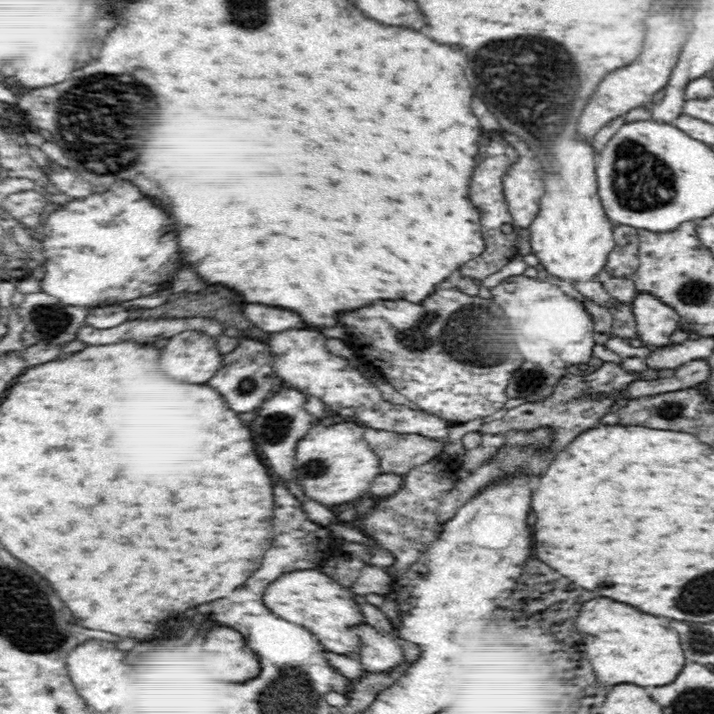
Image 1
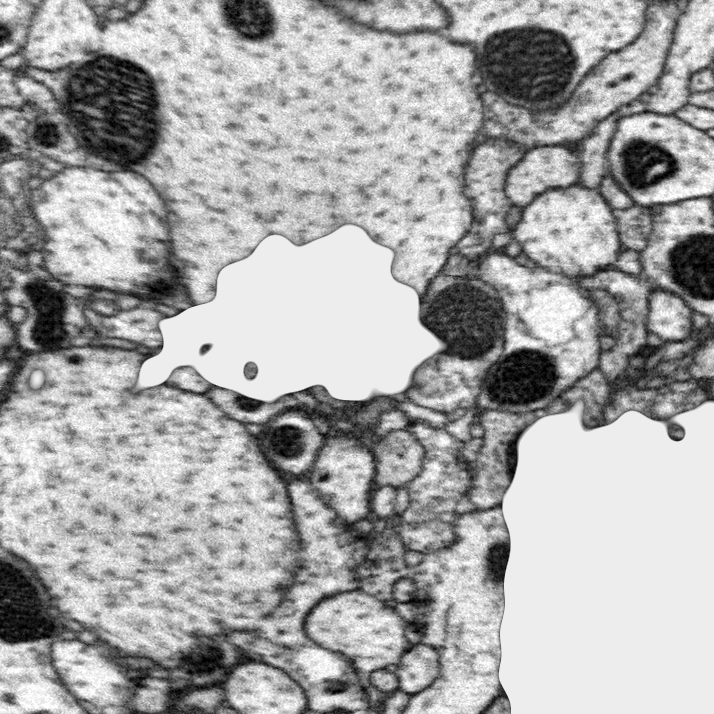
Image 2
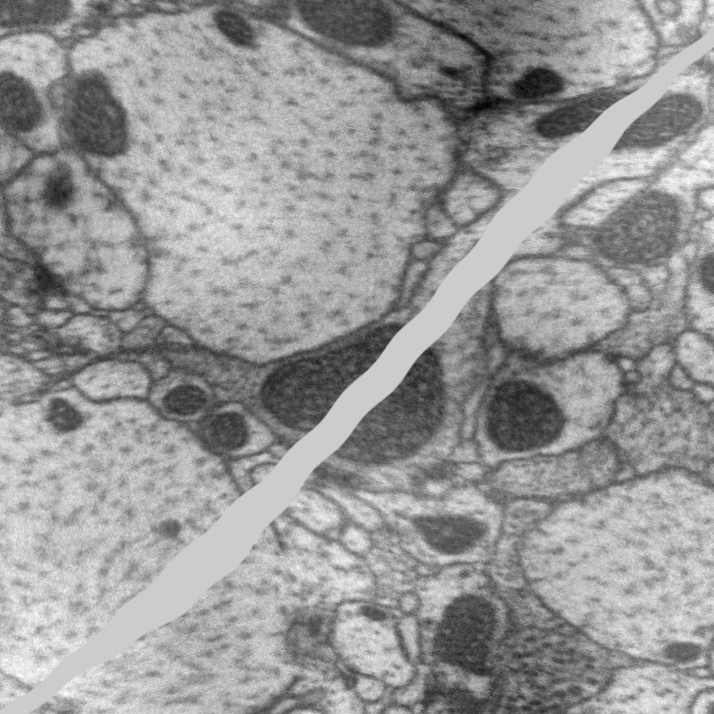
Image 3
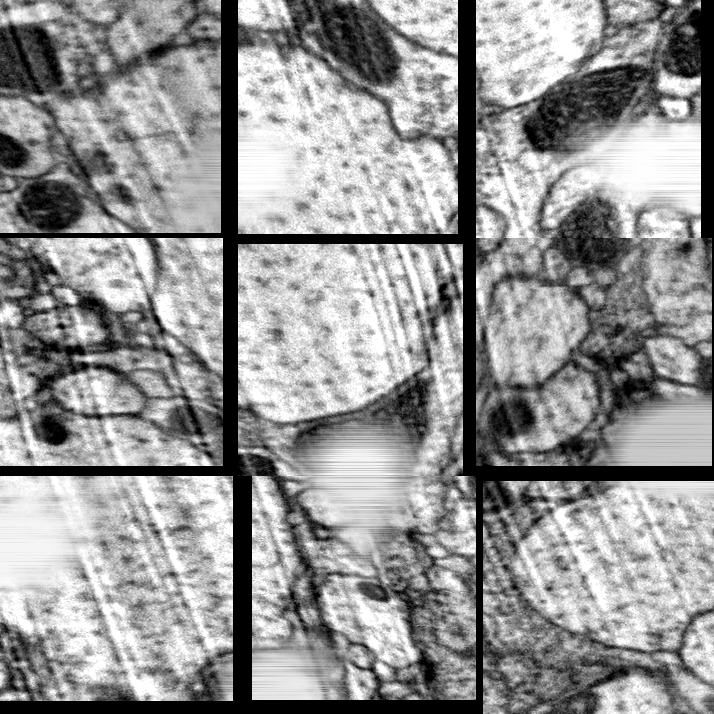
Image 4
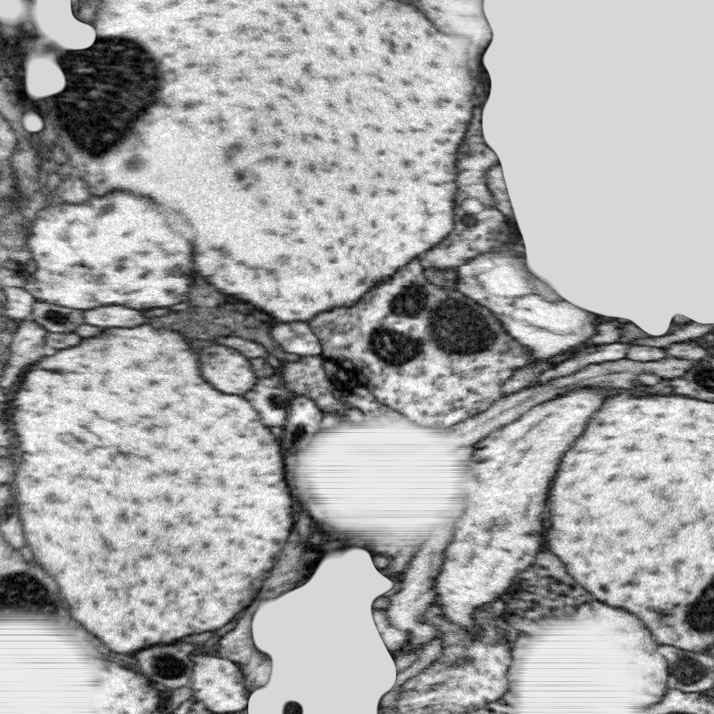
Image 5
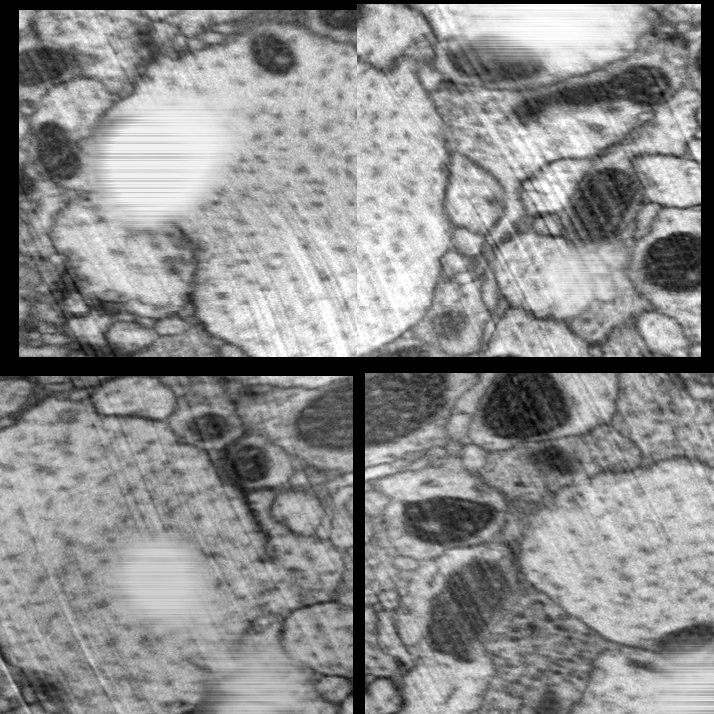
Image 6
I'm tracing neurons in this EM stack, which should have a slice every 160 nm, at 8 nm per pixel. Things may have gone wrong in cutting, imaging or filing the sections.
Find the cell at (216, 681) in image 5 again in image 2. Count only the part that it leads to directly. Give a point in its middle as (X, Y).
(265, 695)

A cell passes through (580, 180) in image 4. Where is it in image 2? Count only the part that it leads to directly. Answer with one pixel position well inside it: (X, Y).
(539, 171)

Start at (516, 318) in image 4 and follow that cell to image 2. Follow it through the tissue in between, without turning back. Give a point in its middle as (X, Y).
(576, 229)

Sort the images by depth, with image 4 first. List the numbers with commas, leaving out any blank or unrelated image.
4, 3, 6, 2, 1, 5

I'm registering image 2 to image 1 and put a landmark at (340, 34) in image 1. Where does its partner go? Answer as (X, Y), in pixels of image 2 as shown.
(341, 27)

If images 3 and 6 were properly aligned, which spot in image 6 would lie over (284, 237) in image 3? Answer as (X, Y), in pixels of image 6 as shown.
(352, 271)

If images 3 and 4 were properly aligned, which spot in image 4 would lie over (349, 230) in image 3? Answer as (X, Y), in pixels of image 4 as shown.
(379, 273)

